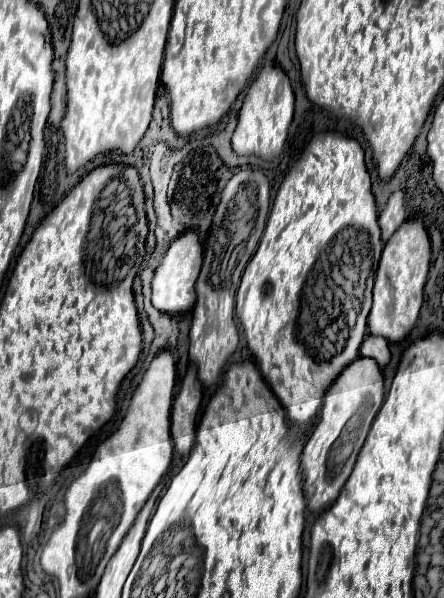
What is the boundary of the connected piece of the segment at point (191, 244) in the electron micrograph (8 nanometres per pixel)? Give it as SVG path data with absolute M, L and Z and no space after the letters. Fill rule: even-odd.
M186 230L184 234L180 234L170 248L166 250L160 266L154 272L154 280L152 280L152 306L160 312L166 314L178 314L178 312L186 312L194 306L196 302L196 292L194 292L194 284L202 266L202 244L200 238L196 234L196 230Z

